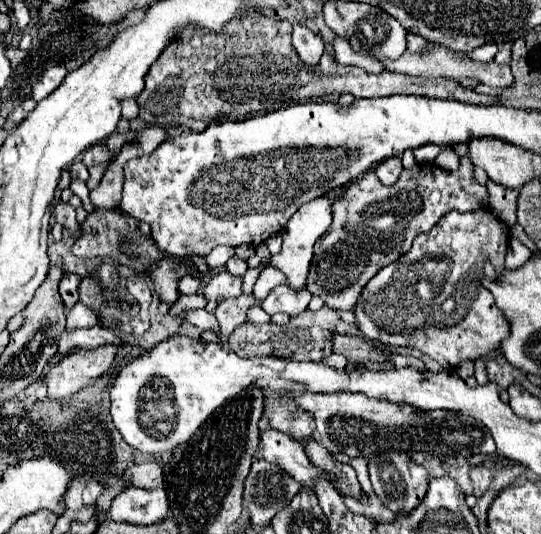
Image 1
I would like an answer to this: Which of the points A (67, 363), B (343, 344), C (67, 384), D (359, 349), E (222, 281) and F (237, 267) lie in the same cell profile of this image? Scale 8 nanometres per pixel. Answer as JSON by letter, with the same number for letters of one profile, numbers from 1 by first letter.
{"A":1,"B":2,"C":1,"D":2,"E":3,"F":4}

